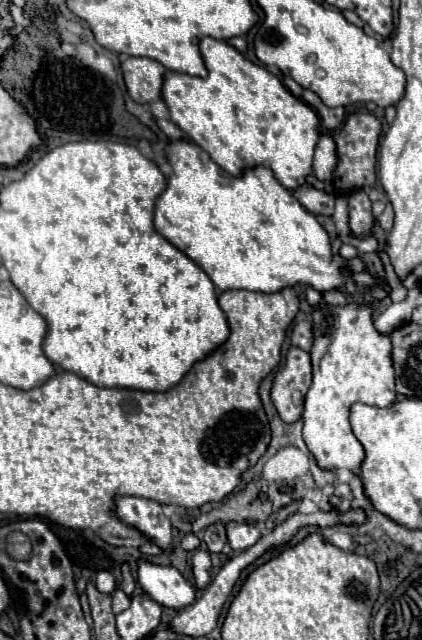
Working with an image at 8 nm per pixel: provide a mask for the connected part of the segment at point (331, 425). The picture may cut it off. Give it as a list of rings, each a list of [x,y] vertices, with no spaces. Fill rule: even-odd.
[[[325,302],[313,310],[313,382],[305,394],[303,410],[303,440],[323,470],[347,468],[353,474],[361,472],[365,450],[351,432],[349,408],[355,402],[387,408],[393,406],[395,372],[391,364],[391,340],[373,328],[371,308],[349,304],[345,308],[331,308]]]

